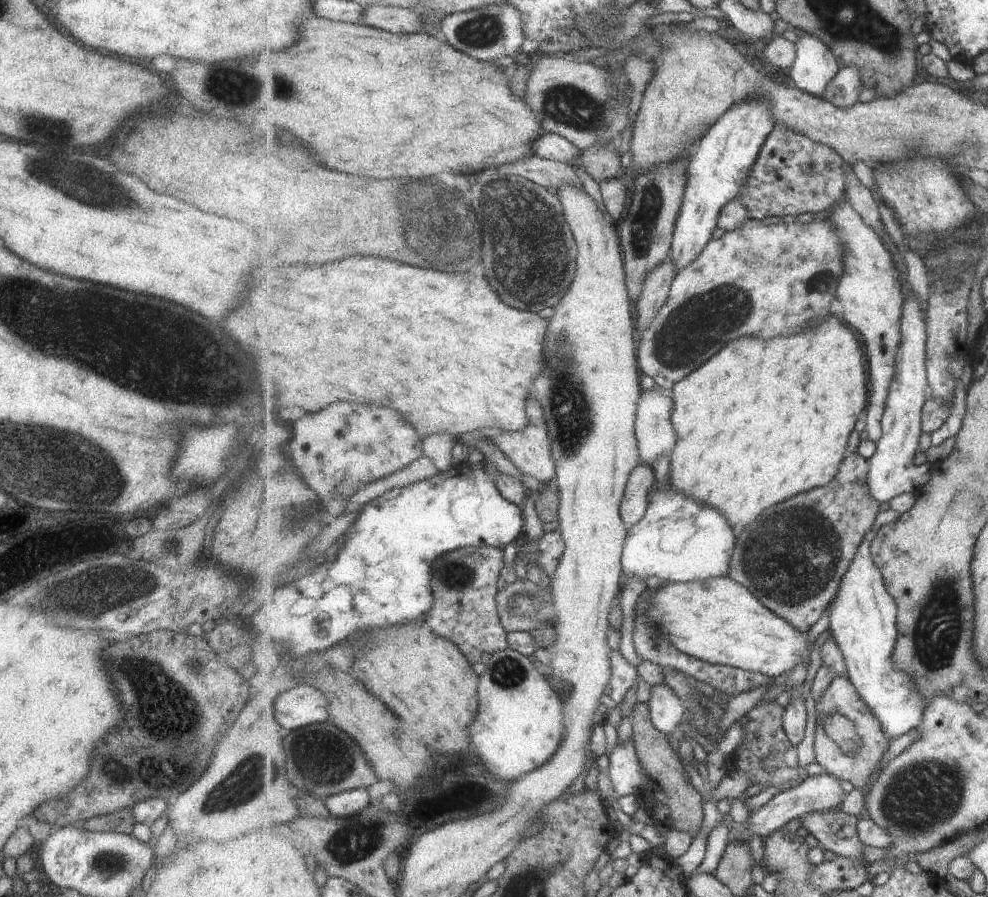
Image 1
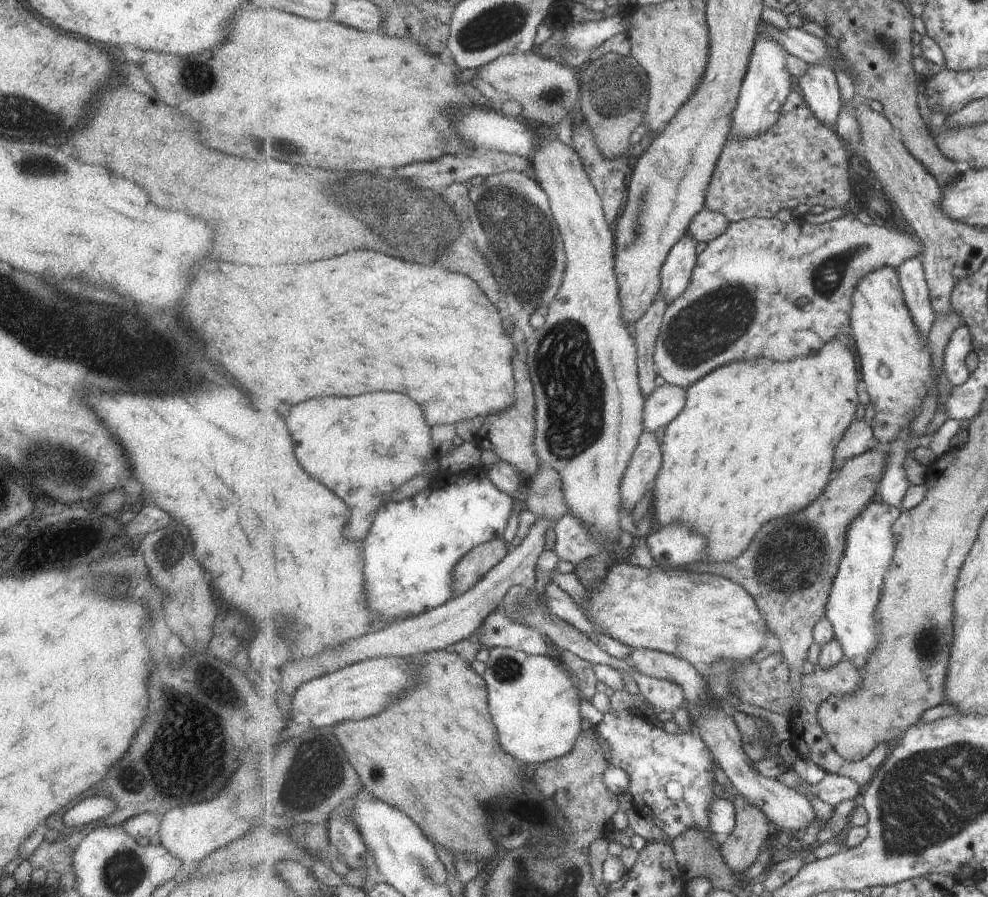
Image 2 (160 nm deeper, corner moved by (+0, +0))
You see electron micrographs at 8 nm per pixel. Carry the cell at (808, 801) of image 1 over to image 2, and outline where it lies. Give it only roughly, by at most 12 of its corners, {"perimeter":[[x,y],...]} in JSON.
{"perimeter":[[829,772],[814,788],[833,807],[860,800],[865,788],[856,780]]}

